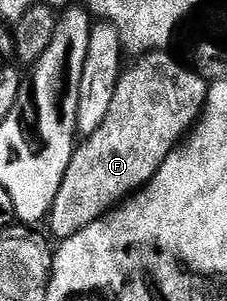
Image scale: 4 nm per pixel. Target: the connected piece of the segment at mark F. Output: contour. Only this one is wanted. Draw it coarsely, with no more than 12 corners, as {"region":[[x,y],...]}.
{"region":[[168,50],[118,77],[47,216],[54,240],[137,194],[205,109]]}

